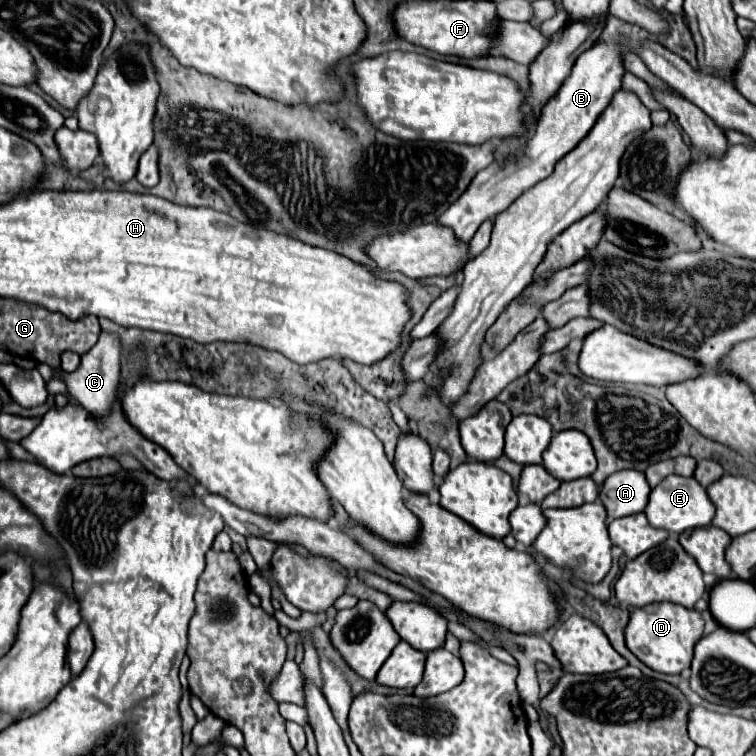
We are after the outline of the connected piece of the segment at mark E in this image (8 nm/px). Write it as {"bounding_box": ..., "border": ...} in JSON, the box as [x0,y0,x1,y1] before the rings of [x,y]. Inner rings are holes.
{"bounding_box":[645,476,715,532],"border":[[[667,476],[659,486],[655,486],[649,494],[649,504],[645,506],[645,516],[649,516],[649,524],[655,528],[663,528],[667,532],[683,532],[687,528],[709,526],[715,516],[715,506],[711,504],[705,488],[695,478],[683,476]]]}

